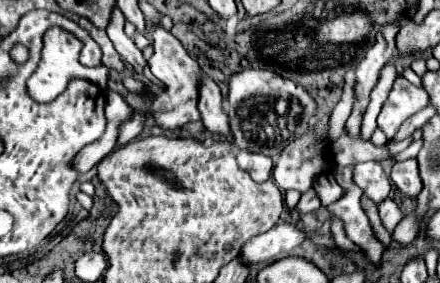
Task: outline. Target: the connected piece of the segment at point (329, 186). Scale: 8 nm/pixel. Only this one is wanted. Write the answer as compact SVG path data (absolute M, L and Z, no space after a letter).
M321 173L315 179L313 189L317 191L317 195L319 195L319 199L321 199L323 205L329 205L329 203L337 201L343 195L343 189L337 185L337 181L331 177L331 173Z

